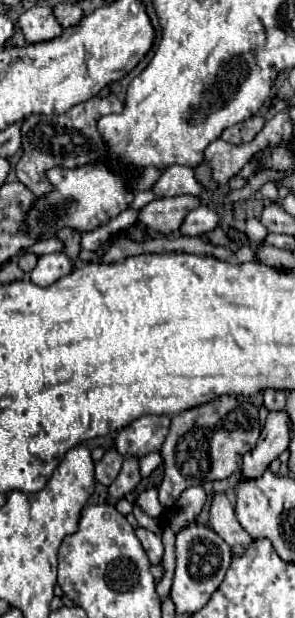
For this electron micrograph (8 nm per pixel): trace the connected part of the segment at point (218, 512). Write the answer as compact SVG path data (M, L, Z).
M215 493L209 511L209 523L219 533L219 537L231 547L233 553L243 553L249 545L251 535L239 525L231 499L225 493Z

